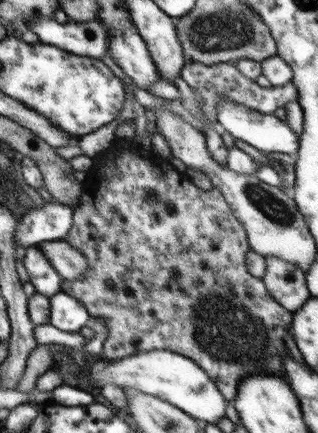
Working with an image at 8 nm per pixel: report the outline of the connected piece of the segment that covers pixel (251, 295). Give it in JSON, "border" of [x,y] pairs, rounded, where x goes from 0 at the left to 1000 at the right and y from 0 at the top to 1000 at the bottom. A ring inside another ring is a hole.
{"border":[[[362,323],[352,328],[352,342],[340,351],[324,351],[327,360],[349,363],[349,381],[305,381],[292,393],[292,411],[302,418],[302,436],[286,446],[267,443],[252,453],[248,478],[233,483],[230,515],[217,538],[201,554],[245,575],[277,605],[277,619],[258,644],[198,647],[192,651],[192,672],[226,681],[236,691],[261,697],[277,725],[292,734],[292,746],[305,739],[330,746],[330,755],[346,764],[336,771],[336,785],[324,794],[321,824],[336,831],[368,834],[393,829],[412,820],[431,820],[443,813],[478,808],[522,808],[582,827],[601,829],[619,845],[660,871],[682,889],[682,898],[711,924],[733,926],[745,912],[752,885],[770,868],[865,864],[899,871],[890,845],[890,820],[896,811],[896,776],[909,769],[921,774],[921,732],[918,721],[903,718],[843,672],[824,642],[796,640],[774,614],[774,594],[789,570],[780,559],[777,536],[742,503],[726,476],[708,464],[701,448],[679,434],[638,439],[601,416],[588,400],[563,402],[538,386],[535,370],[503,363],[481,344],[456,346],[443,335],[428,335],[418,326]],[[374,333],[412,333],[412,344],[393,342],[374,346]]]}

